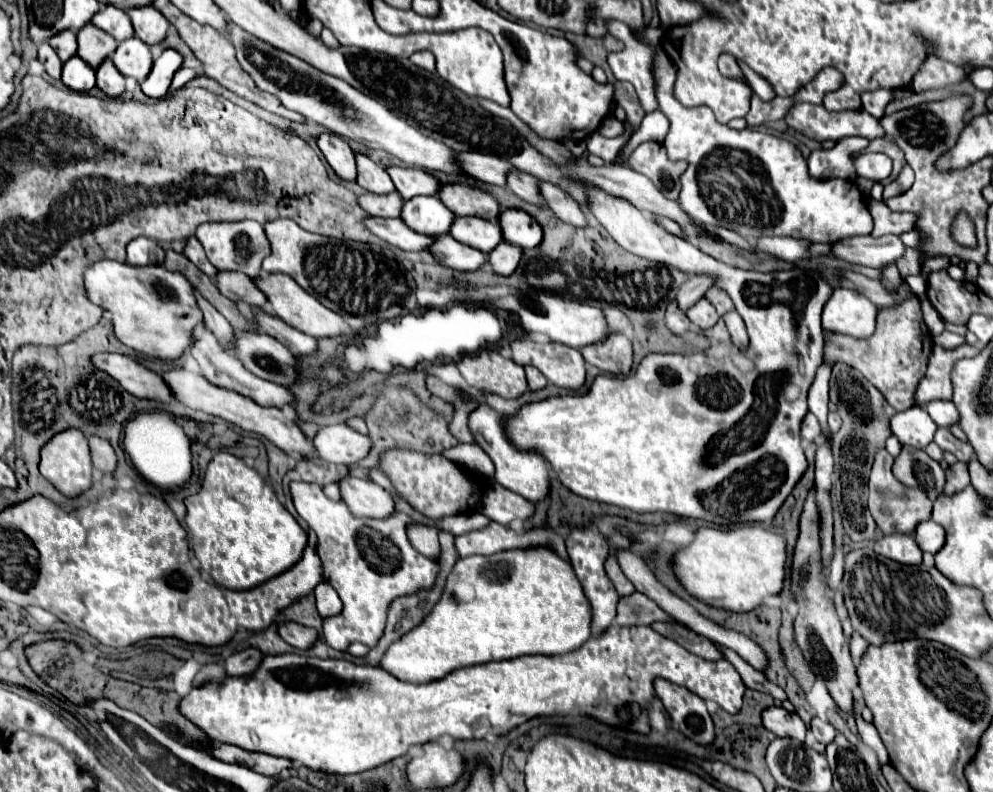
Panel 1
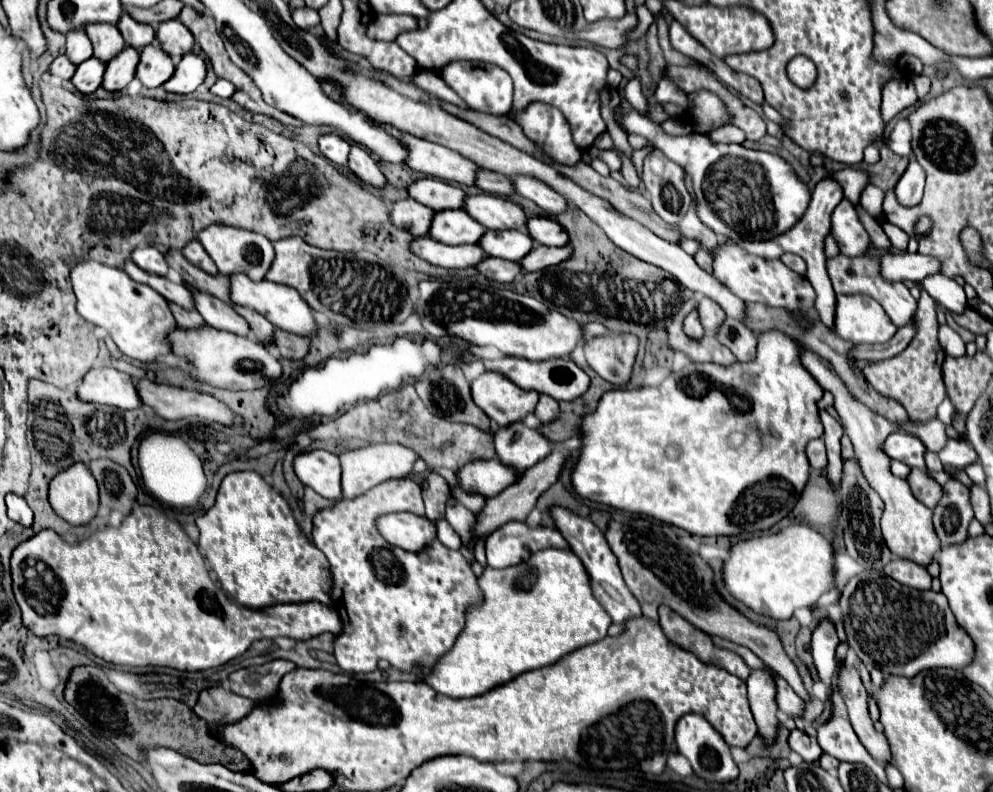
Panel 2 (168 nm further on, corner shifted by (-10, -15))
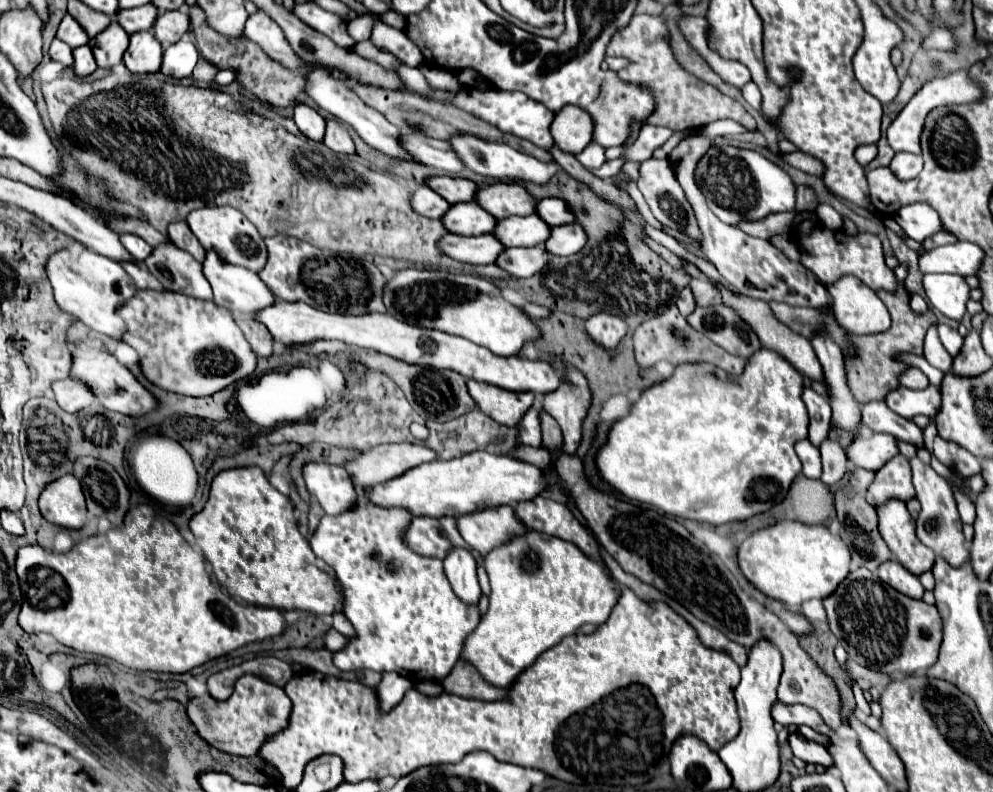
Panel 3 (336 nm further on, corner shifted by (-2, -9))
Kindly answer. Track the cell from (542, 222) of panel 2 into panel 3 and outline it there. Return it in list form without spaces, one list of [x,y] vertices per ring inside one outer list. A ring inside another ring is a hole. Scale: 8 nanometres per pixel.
[[[543,198],[537,204],[537,214],[549,226],[563,226],[575,222],[575,214],[571,214],[571,208],[561,198]]]

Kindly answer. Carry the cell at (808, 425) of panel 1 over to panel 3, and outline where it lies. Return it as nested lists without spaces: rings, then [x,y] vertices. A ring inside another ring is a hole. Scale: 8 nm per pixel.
[[[801,440],[795,444],[795,452],[803,464],[803,474],[807,478],[817,480],[821,476],[821,458],[819,458],[819,448],[813,446],[809,440]]]

